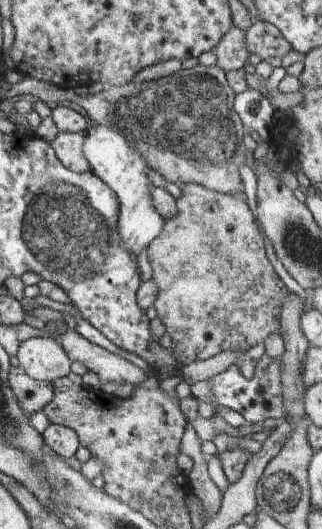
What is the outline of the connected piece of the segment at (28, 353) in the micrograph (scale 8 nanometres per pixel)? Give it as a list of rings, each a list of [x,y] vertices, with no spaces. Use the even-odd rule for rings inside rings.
[[[51,337],[28,338],[18,347],[17,357],[19,367],[35,380],[51,382],[71,372],[68,354]]]

